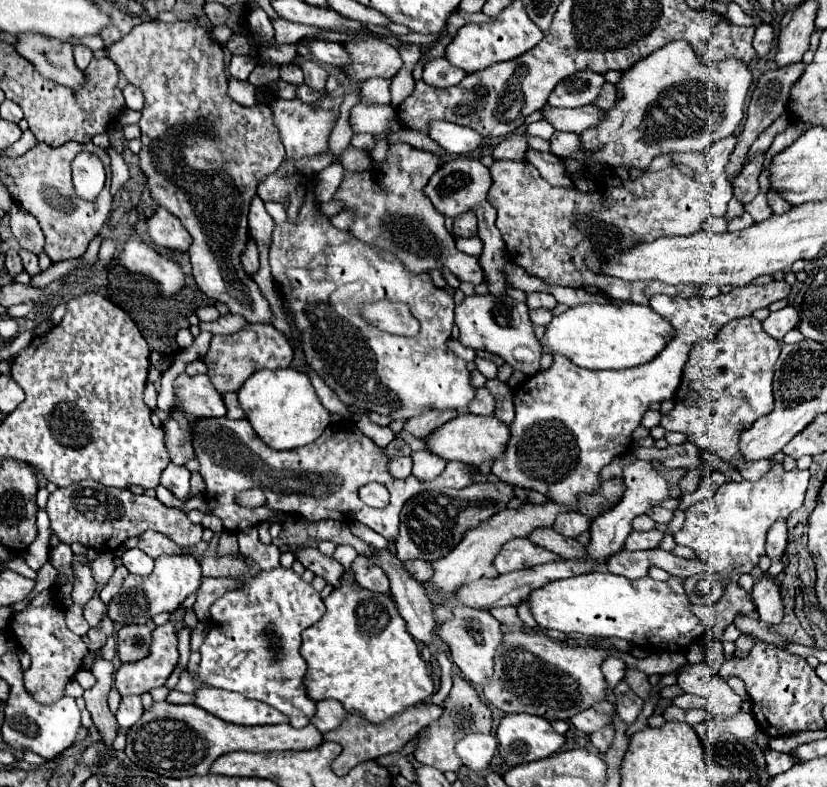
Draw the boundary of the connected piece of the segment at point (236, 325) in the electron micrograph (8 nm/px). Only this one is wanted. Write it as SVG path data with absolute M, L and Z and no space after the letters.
M222 315L220 319L212 323L200 323L202 331L210 331L214 335L224 335L224 333L236 333L246 325L246 321L240 315Z

